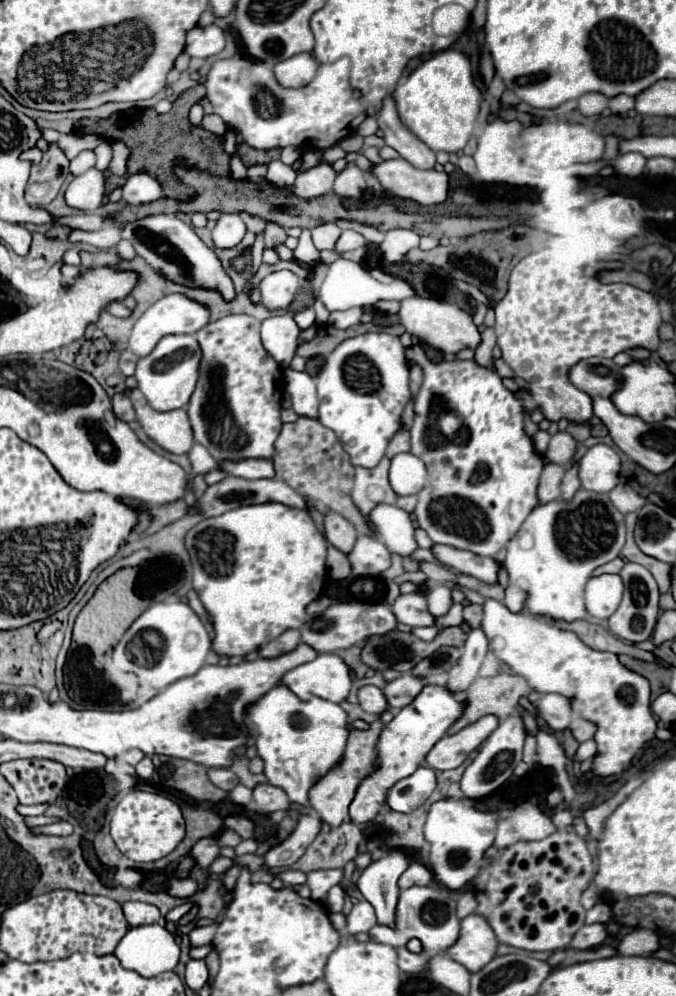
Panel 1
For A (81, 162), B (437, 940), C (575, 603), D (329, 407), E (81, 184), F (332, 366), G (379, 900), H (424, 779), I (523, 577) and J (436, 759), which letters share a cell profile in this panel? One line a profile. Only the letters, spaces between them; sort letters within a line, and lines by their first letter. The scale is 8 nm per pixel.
A
B
C I
D F
E
G
H
J

